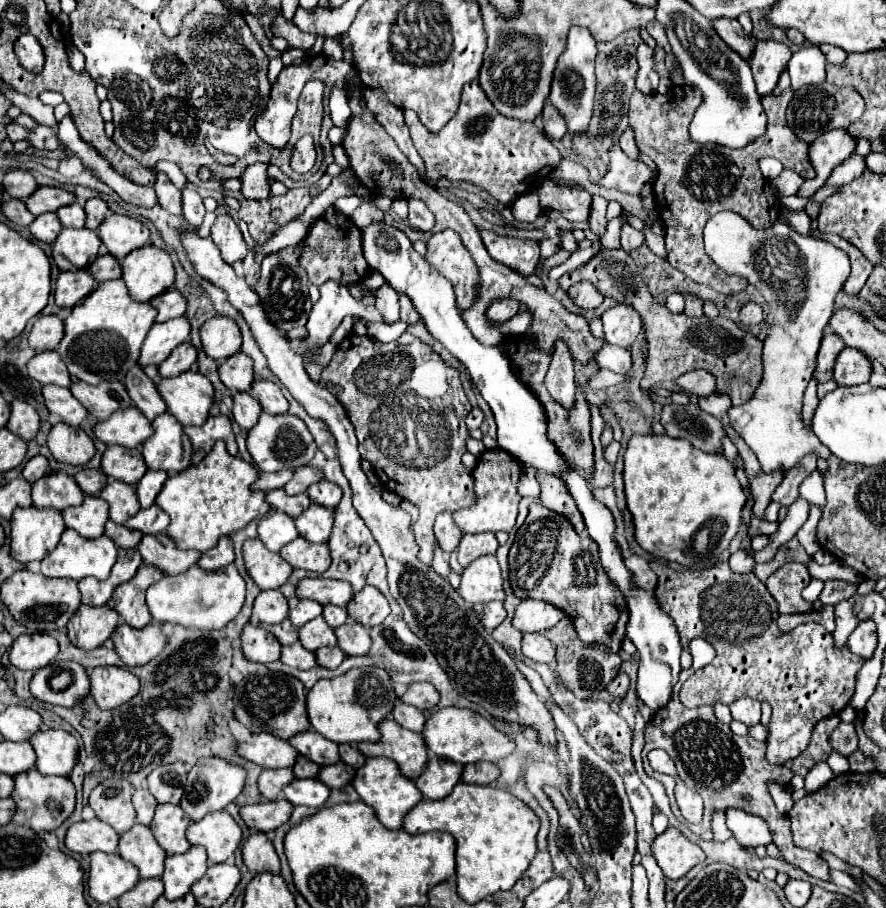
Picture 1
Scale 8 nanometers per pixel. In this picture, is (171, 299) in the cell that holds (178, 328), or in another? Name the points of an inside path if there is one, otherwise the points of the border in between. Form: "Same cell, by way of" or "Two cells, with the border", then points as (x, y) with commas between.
Two cells, with the border (155, 323), (167, 322), (168, 320), (173, 320), (174, 318), (185, 316)

